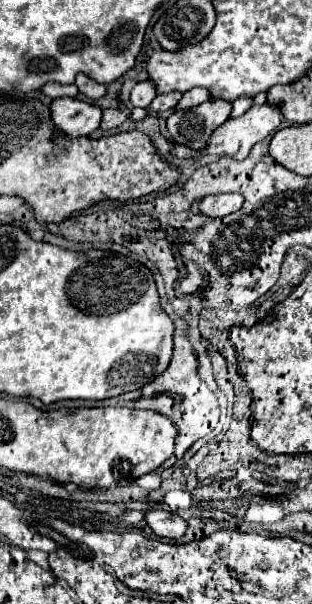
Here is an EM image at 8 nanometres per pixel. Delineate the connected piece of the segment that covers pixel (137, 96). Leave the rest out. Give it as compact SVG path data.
M139 81L131 91L131 105L147 109L151 105L151 101L155 99L155 95L157 95L155 85L151 85L149 81Z

